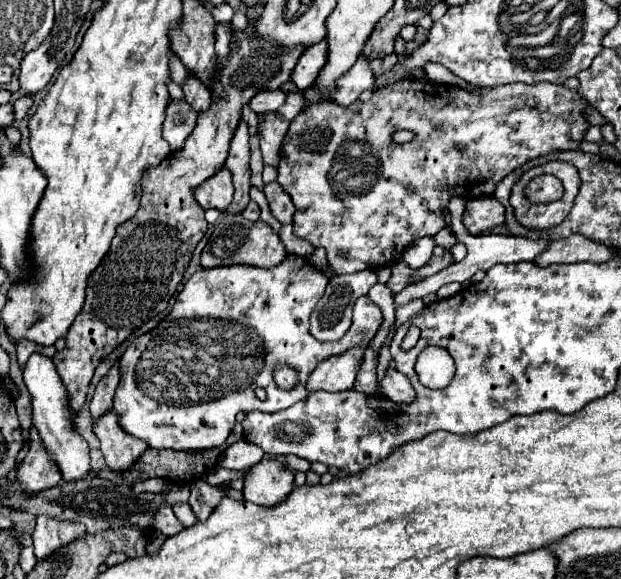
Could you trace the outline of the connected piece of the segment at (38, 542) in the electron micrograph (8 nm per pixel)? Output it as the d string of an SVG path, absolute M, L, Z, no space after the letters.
M48 516L36 518L36 528L32 532L34 552L38 560L46 560L60 548L68 546L70 542L82 540L86 536L80 524L64 524L62 520L52 520Z

